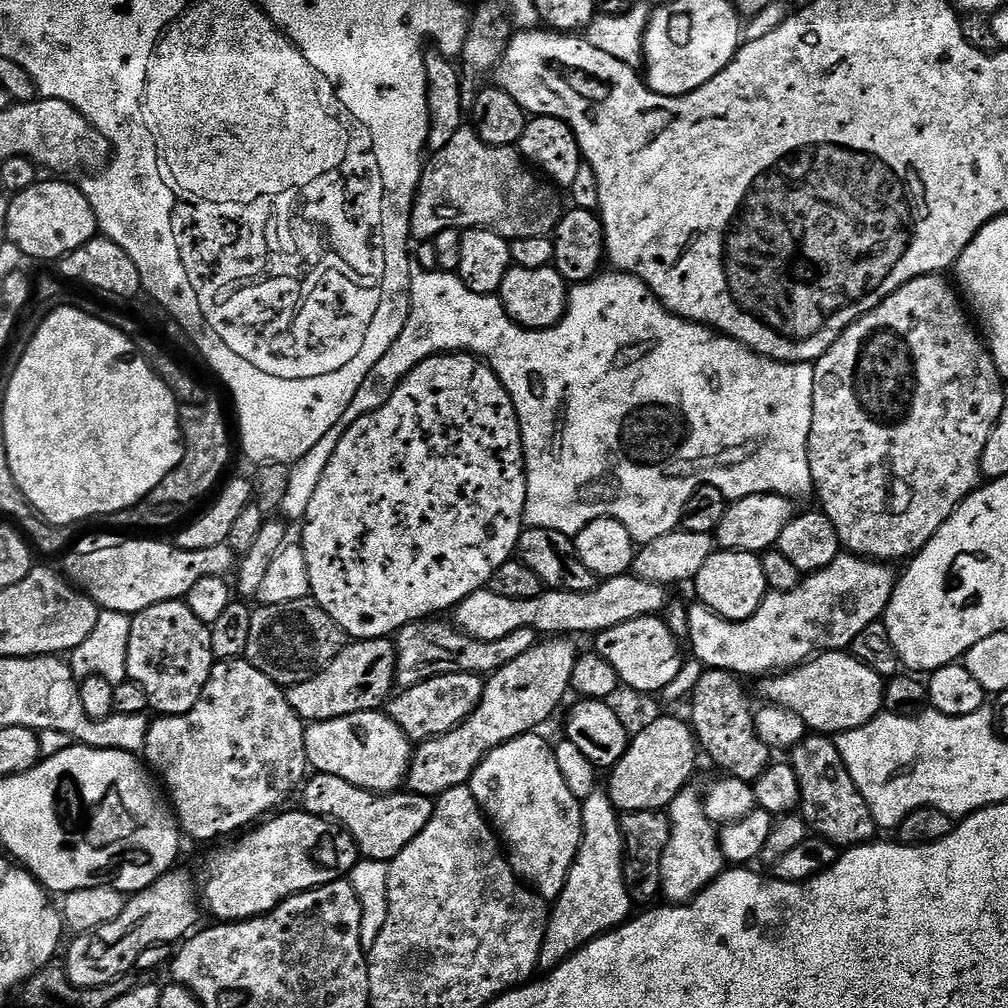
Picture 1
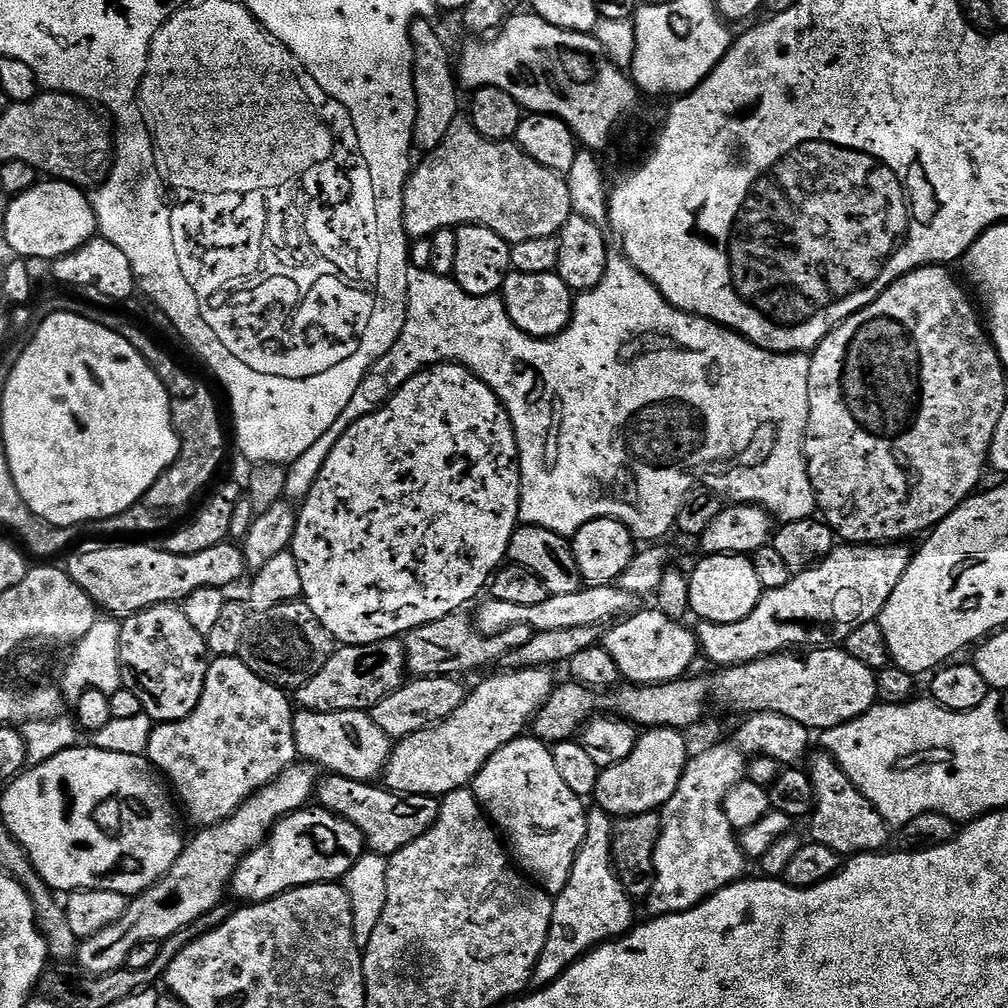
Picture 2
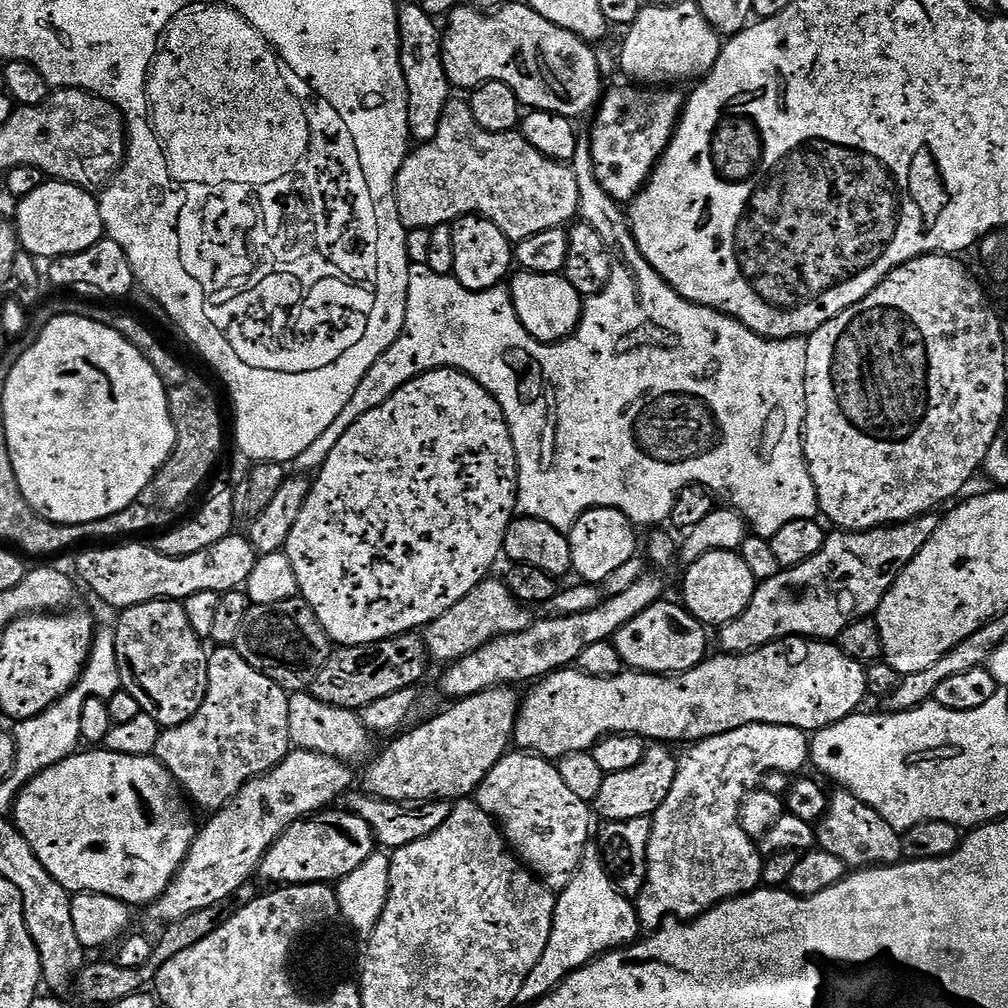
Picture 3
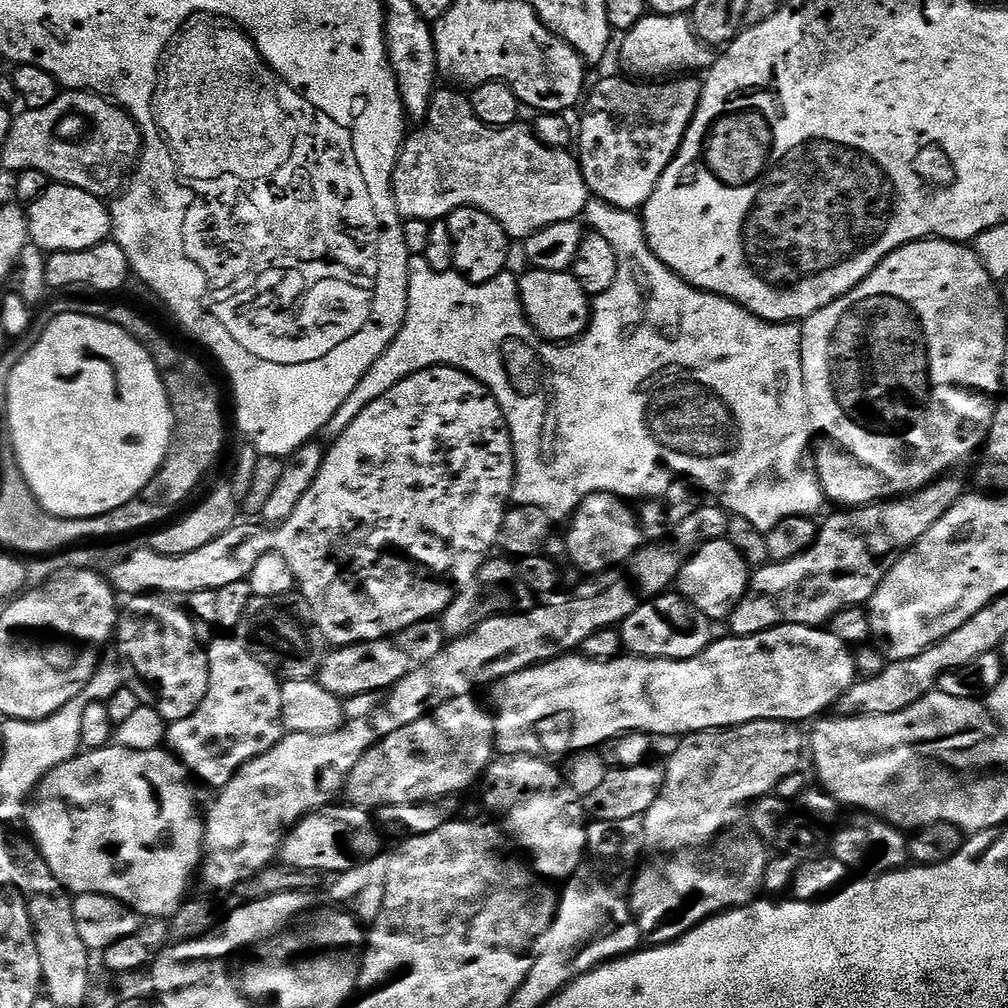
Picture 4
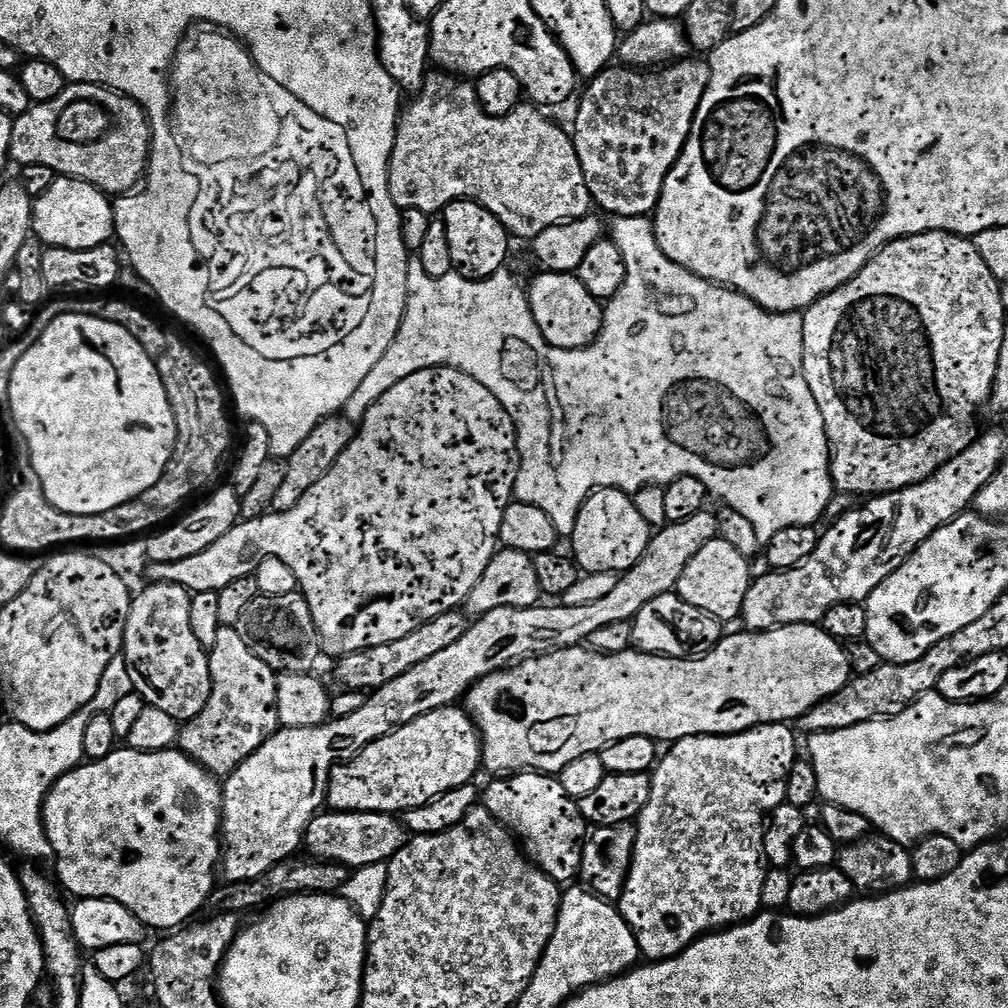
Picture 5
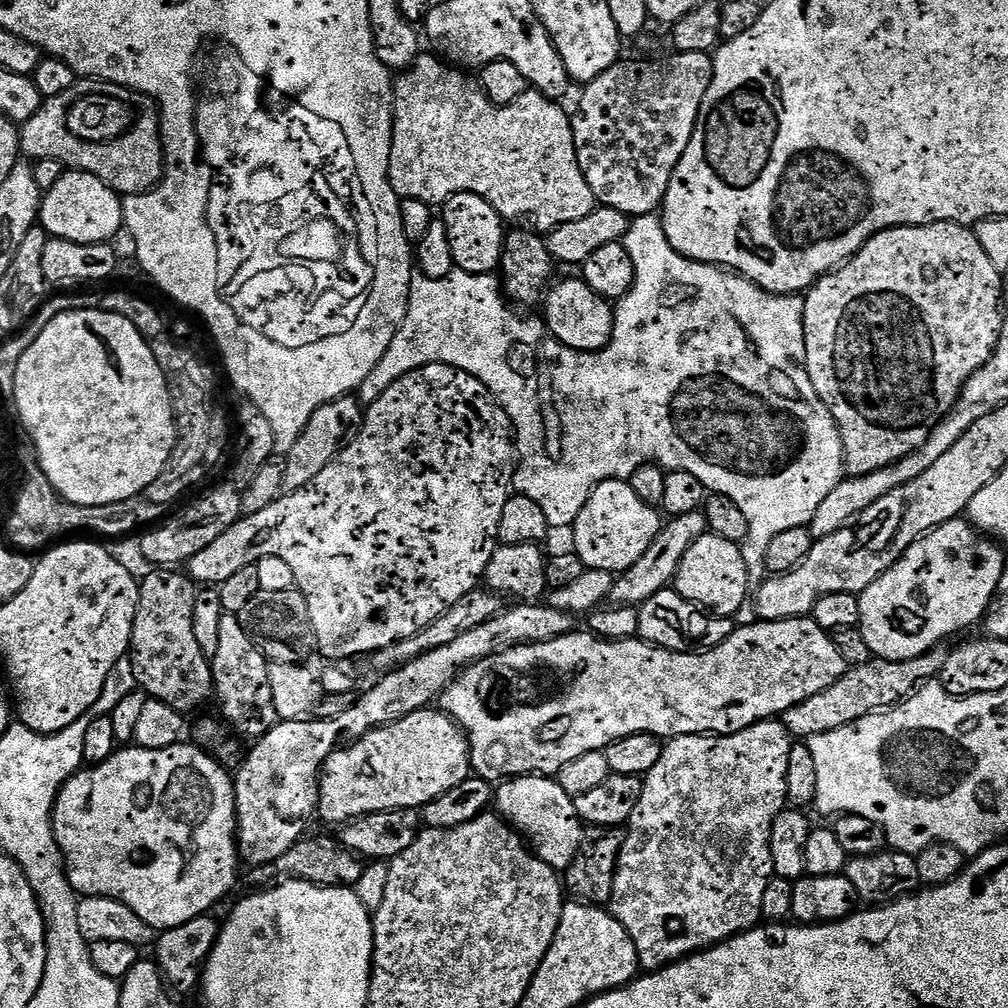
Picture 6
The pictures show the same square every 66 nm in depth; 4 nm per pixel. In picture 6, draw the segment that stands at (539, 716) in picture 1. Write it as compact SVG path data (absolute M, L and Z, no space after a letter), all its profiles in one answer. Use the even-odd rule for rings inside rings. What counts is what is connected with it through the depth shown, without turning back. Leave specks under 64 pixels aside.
M429 706L402 718L393 724L376 728L361 740L355 740L332 752L320 773L319 819L328 824L343 826L351 821L375 812L389 812L395 808L423 809L434 798L454 790L470 776L470 753L468 738L451 716Z

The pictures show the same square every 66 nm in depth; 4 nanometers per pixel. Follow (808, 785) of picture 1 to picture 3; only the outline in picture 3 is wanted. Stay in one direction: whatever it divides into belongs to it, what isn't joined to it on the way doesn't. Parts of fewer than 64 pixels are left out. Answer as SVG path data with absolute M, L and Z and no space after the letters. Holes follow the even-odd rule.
M836 790L829 795L828 811L816 828L816 839L826 854L842 858L844 865L852 870L899 864L905 859L901 833L896 832L890 822L883 820L878 810L866 806L866 802L847 790Z

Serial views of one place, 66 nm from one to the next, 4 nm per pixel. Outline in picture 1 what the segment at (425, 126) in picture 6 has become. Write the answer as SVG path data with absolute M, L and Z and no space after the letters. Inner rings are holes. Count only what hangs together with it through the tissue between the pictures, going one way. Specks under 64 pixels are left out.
M462 126L453 134L450 142L446 143L445 148L435 153L431 159L433 160L429 164L427 161L426 167L421 171L420 189L416 192L416 202L412 206L411 232L417 241L431 241L442 230L450 228L484 228L498 234L503 240L513 242L547 237L560 221L562 207L560 208L560 200L556 197L557 189L541 179L515 147L489 146L478 138L471 127Z

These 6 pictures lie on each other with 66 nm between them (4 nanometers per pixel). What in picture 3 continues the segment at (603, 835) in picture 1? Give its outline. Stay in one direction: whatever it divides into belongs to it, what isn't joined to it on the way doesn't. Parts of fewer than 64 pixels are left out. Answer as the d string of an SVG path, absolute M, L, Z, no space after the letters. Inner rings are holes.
M592 846L585 848L574 878L557 895L550 942L538 966L534 966L530 978L526 978L520 1000L528 1006L535 1005L537 1000L555 990L571 972L585 968L606 952L631 945L641 935L639 932L642 932L642 925L637 905L620 893L599 851Z

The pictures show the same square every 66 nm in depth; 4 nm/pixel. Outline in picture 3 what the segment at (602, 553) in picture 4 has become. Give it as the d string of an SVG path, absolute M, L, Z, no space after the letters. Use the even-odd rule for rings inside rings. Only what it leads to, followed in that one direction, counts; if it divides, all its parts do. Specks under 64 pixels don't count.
M591 508L584 512L574 522L574 526L567 533L570 542L570 558L572 572L583 583L599 585L606 581L614 570L626 564L637 555L636 532L631 520L614 508Z

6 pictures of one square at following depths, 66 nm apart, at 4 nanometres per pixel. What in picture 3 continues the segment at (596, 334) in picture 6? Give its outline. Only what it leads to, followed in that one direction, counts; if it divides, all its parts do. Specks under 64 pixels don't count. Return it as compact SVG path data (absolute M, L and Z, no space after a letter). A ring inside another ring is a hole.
M520 270L511 277L510 291L518 322L534 339L541 340L544 344L555 344L557 340L565 340L580 325L580 315L584 313L584 300L580 292L574 290L574 286L570 286L563 274Z

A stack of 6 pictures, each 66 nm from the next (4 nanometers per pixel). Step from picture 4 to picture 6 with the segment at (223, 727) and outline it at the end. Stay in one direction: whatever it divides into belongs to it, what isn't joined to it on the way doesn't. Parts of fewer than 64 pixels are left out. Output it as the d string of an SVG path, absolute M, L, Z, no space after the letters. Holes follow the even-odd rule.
M226 614L222 618L222 626L218 629L218 650L210 657L210 663L214 696L220 699L220 708L225 716L223 719L244 736L259 738L266 735L278 722L274 694L270 694L270 661L261 654L258 646L254 646L254 642L250 642L240 624L239 615Z

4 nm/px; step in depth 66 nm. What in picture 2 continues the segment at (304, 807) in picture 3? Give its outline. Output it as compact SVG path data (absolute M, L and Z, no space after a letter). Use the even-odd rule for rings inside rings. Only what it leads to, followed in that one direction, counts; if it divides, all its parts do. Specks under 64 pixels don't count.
M297 762L287 768L277 780L256 792L228 820L224 820L220 824L201 827L200 833L193 840L191 837L185 843L182 854L174 862L174 866L170 866L168 873L153 888L148 888L147 891L135 897L129 903L126 914L122 914L122 918L118 922L111 924L97 936L92 936L91 939L85 940L79 945L78 964L81 964L79 967L92 978L109 976L111 972L118 972L127 965L128 955L138 946L164 941L171 935L178 934L184 927L190 926L192 922L197 922L198 918L202 918L208 911L220 906L224 900L222 899L224 892L226 896L226 889L231 885L232 877L236 874L236 869L252 855L252 851L259 844L267 840L272 827L290 813L300 811L311 801L308 800L311 796L313 799L318 788L318 776L316 780L316 775L318 772L313 765L307 762Z

